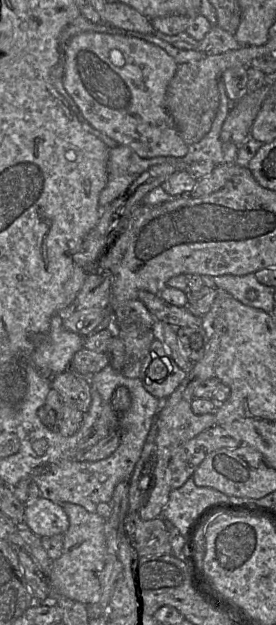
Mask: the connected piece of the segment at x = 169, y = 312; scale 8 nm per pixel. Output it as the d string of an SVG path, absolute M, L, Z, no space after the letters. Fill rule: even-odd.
M142 290L138 300L144 303L156 320L171 324L175 327L201 326L205 319L193 315L187 307L178 307L163 300L159 294Z

